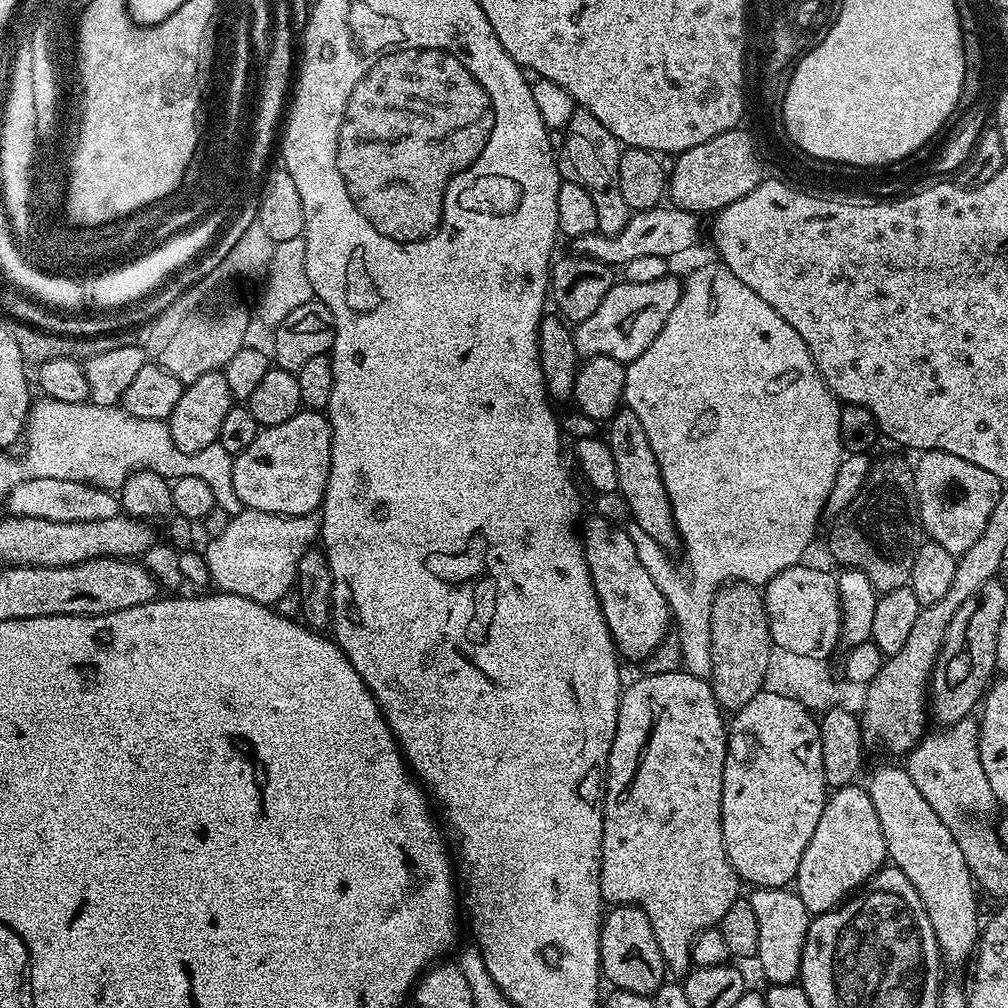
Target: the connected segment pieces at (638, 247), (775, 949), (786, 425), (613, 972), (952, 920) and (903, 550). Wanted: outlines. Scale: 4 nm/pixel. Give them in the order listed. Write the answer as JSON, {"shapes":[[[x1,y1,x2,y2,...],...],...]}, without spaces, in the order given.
{"shapes":[[[675,206,664,207,633,211,626,226,622,226,622,230,618,230,618,234,613,236,598,231,580,236,571,241,571,251,577,256,585,256,609,266,622,266,634,258,643,258,646,254,658,254,665,258,680,256,699,242,701,217,695,212,687,212]],[[791,887,782,888,758,888,751,889,750,899,754,906,754,915,758,917,758,950,755,959,760,960,760,968,768,979,769,985,773,984,795,984,800,978,800,967,802,966,802,950,806,942,806,934,809,930,809,922,812,914,806,910,802,898]],[[713,262,696,268,688,276,688,281,683,281,678,306,666,318,666,326,658,330,658,338,638,354,631,364,624,370,624,404,634,414,638,414,642,427,646,429,646,438,650,438,650,450,654,450,654,458,658,458,658,466,662,470,662,482,666,482,666,494,670,494,670,506,674,514,674,522,678,533,679,543,684,544,684,556,688,559,688,568,692,571,692,581,687,584,672,568,664,568,664,560,660,556,648,556,650,541,648,535,641,528,631,529,632,541,636,543,638,558,642,566,650,570,650,578,662,590,668,599,670,616,673,621,680,623,680,640,678,639,679,659,682,661,683,671,694,674,698,678,708,680,712,674,710,666,710,610,712,600,716,593,729,582,741,584,754,584,763,586,774,579,782,570,792,568,805,559,804,551,812,544,816,536,816,523,824,516,824,507,830,498,830,486,834,486,834,474,838,474,838,466,845,455,844,448,840,445,840,431,838,418,840,417,841,401,828,389,826,382,816,369,814,358,798,338,798,330,769,306,742,282,742,278,734,278,734,274,725,264]],[[617,904,605,911,600,921,600,971,613,989,630,994,653,997,666,982,664,959,662,950,658,950,658,938,654,938,654,926,650,926,650,918,638,906]],[[899,763,884,764,872,772,872,781,866,784,870,794,870,802,874,802,874,810,878,814,878,826,882,826,882,838,886,838,888,860,906,878,910,878,910,886,918,890,918,898,922,898,922,906,926,906,926,914,930,918,930,926,934,926,934,938,940,947,940,958,945,965,962,964,975,953,982,931,982,919,976,909,977,885,967,868,966,860,962,856,961,847,954,842,950,830,942,823,938,815,934,814,930,802,922,798,922,793,914,786,910,774]],[[888,456,871,465,868,477,854,502,842,510,831,521,832,529,828,532,828,552,844,568,857,568,870,578,877,593,883,594,903,588,911,581,914,570,914,558,921,546,921,529,918,527,918,513,916,510,916,487,914,486,915,467,907,464,900,456]]]}

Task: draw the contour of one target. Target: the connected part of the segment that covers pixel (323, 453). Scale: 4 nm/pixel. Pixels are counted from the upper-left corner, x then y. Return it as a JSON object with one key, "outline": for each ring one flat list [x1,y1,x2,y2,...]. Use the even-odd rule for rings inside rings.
{"outline":[[301,410,294,418,278,422,278,426,261,428,260,433,233,459,234,490,242,498,245,508,272,512,275,516,311,516,323,505,326,482,330,478,330,446,332,427,324,412]]}

